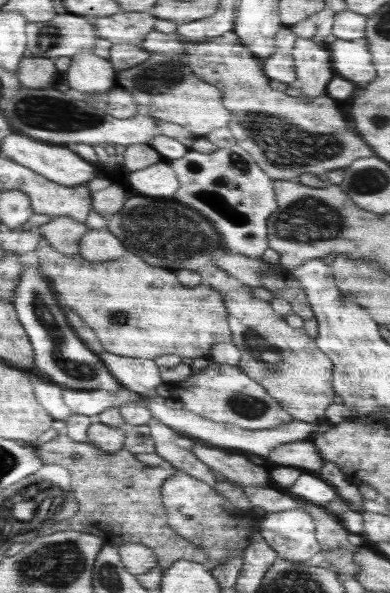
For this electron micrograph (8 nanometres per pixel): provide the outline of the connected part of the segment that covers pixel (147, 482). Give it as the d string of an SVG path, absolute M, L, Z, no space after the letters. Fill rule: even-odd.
M65 435L55 437L43 444L40 452L40 460L43 464L59 464L66 467L72 473L71 487L75 499L77 499L77 514L73 518L64 519L55 529L59 531L81 531L96 533L103 538L104 544L111 544L117 549L125 543L141 543L150 547L158 559L158 567L163 571L167 570L173 563L186 560L189 562L206 565L207 554L187 539L169 527L165 507L162 505L162 485L165 480L176 474L177 469L163 469L160 466L147 466L140 461L133 453L127 451L124 447L116 452L102 452L96 445L88 442L71 442Z

